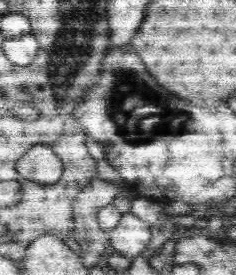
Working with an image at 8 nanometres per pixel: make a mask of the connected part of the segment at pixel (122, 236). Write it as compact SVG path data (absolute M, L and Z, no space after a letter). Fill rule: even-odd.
M127 213L122 215L117 227L107 231L107 237L115 252L136 258L147 249L153 235L149 223Z

